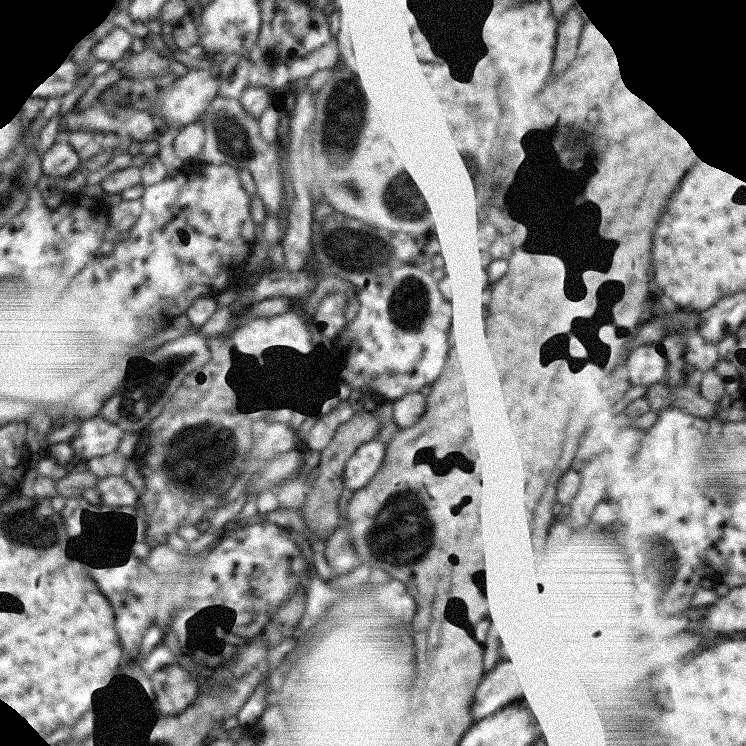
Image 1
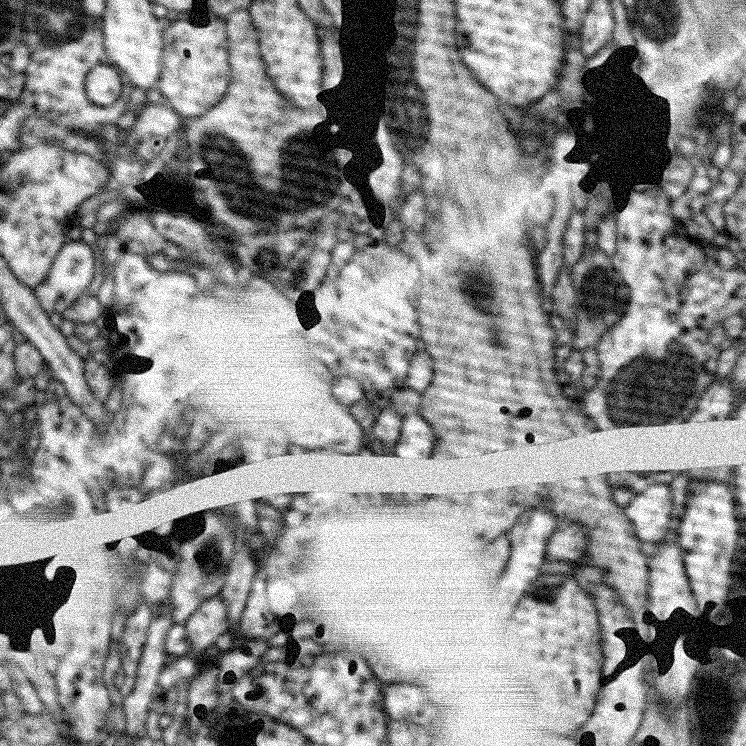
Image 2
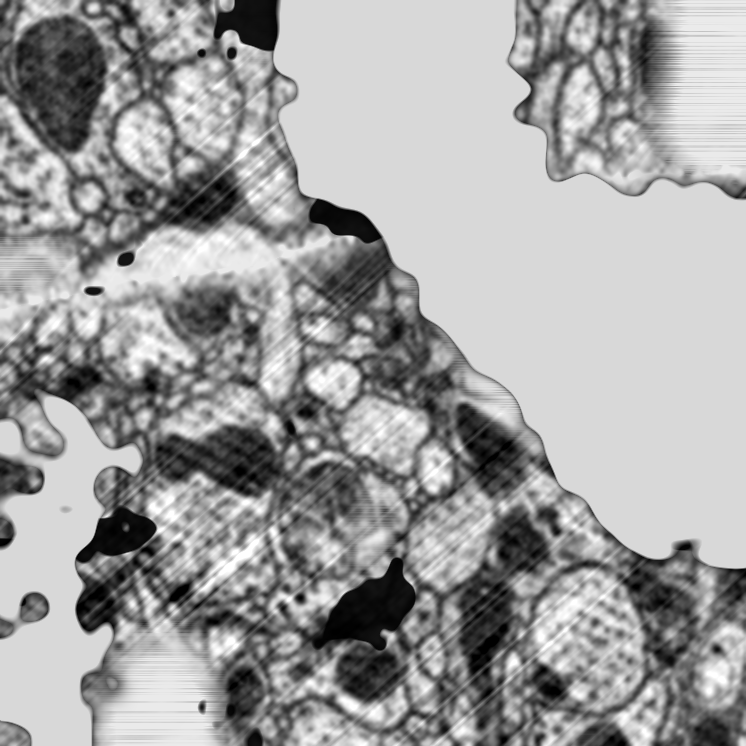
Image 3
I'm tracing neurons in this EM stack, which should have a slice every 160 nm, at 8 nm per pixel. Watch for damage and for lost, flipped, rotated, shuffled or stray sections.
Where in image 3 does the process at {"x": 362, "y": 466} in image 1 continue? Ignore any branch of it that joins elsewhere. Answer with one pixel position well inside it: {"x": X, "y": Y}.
{"x": 436, "y": 463}

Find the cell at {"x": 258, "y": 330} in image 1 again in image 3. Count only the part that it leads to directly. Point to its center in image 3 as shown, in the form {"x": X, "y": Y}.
{"x": 372, "y": 429}

